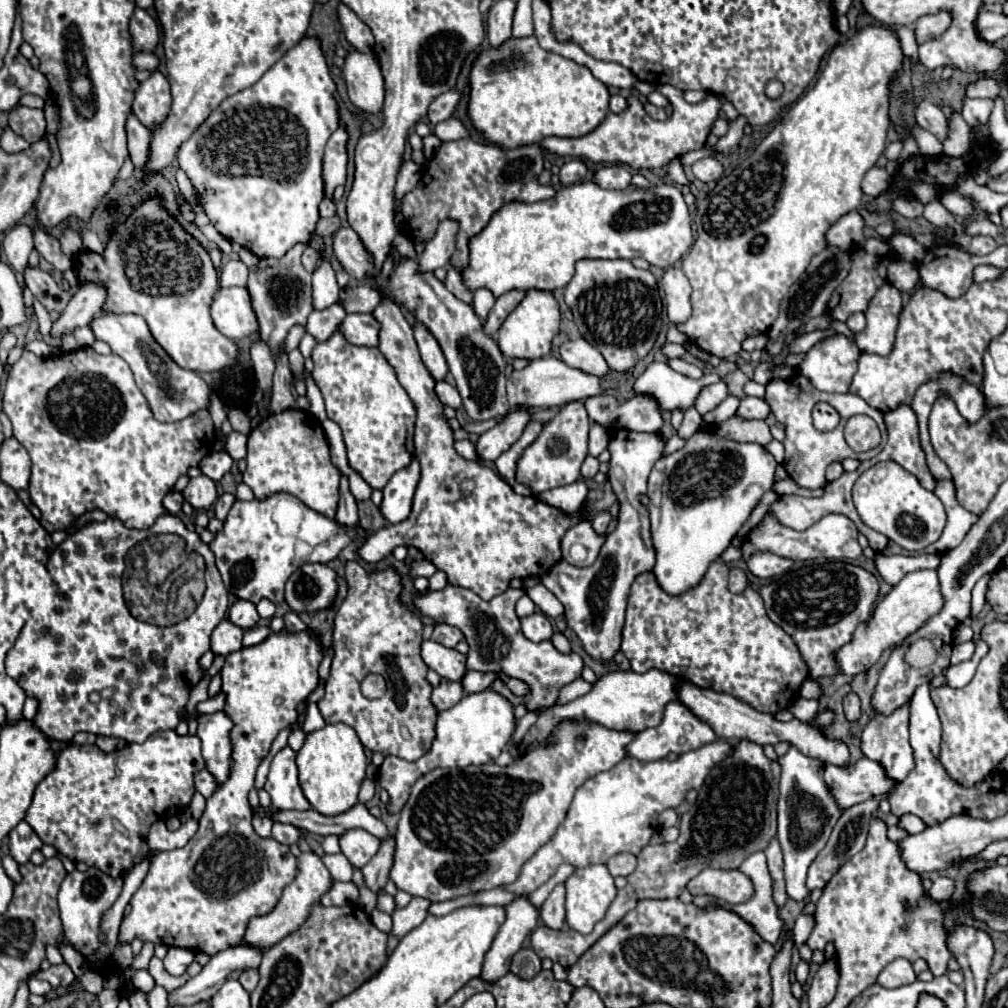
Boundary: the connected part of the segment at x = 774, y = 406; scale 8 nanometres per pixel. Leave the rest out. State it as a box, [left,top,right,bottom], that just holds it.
[763,374,885,490]

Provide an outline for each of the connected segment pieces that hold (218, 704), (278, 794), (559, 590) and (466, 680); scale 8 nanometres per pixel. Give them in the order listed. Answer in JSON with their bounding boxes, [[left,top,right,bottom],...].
[[197,694,223,714],[265,746,311,810],[541,428,665,664],[461,672,491,694]]

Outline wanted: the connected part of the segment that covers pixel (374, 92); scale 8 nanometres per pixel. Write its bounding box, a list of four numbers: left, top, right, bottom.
[343,52,385,114]

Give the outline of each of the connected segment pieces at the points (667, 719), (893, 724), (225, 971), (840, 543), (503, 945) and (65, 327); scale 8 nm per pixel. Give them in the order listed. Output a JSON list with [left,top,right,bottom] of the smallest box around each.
[[627,700,717,760],[861,702,915,784],[171,944,265,1006],[741,512,861,560],[481,896,539,982],[51,284,105,338]]

